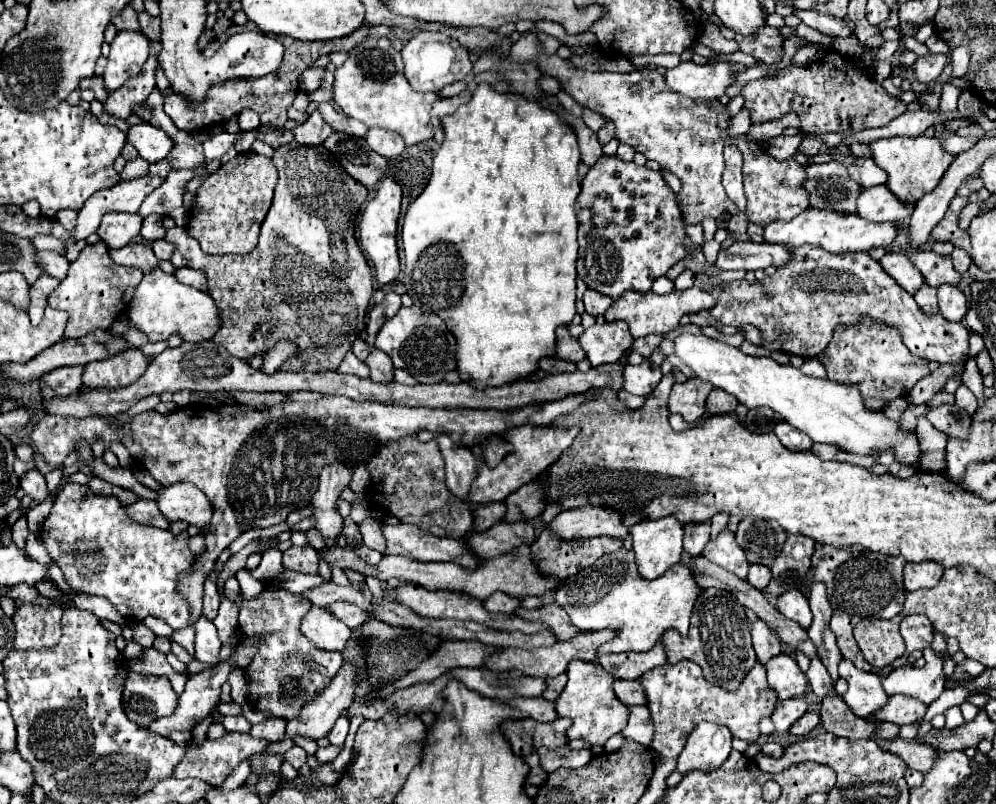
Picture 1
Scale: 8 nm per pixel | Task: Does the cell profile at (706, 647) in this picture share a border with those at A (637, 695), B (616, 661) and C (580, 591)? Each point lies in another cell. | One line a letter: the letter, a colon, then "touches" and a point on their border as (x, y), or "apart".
A: apart
B: touches (664, 651)
C: touches (689, 622)

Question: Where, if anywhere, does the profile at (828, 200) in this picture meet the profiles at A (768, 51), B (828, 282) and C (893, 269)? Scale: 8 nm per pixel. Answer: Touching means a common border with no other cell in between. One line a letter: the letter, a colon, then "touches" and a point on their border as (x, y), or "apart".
A: apart
B: apart
C: apart

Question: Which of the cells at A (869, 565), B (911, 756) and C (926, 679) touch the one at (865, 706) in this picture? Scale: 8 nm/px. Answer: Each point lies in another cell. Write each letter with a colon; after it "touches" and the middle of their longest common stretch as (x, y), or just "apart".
A: touches (858, 667)
B: apart
C: touches (883, 687)

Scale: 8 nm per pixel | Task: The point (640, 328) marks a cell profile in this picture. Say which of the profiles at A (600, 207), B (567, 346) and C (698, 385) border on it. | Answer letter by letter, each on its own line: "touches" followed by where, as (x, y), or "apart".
A: touches (631, 290)
B: apart
C: apart

